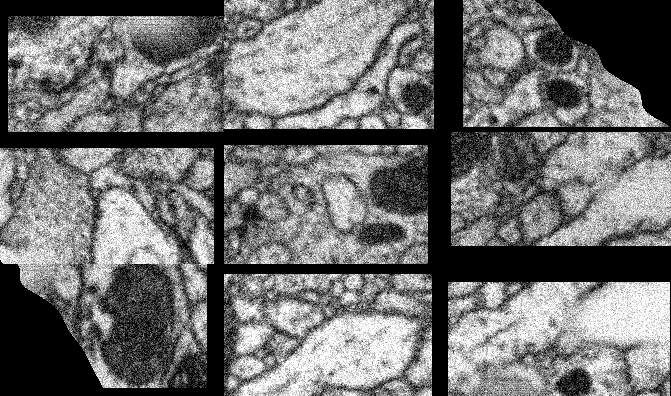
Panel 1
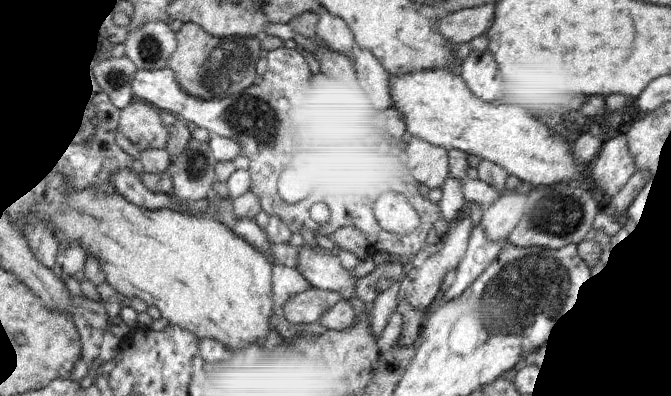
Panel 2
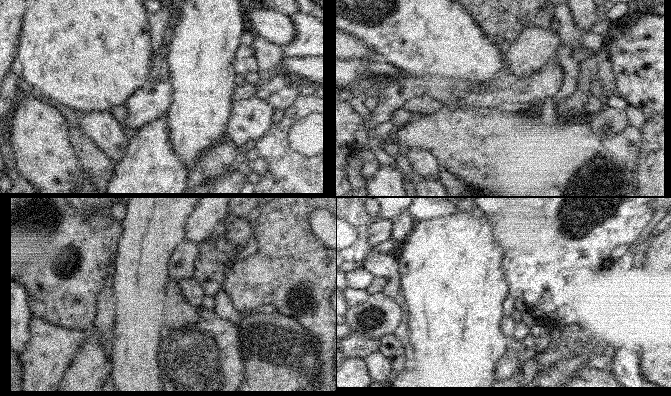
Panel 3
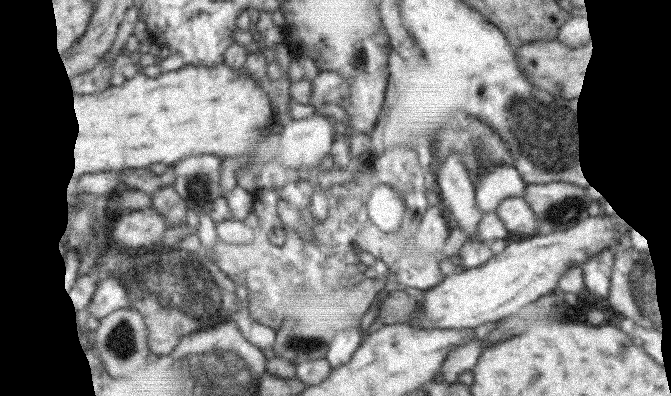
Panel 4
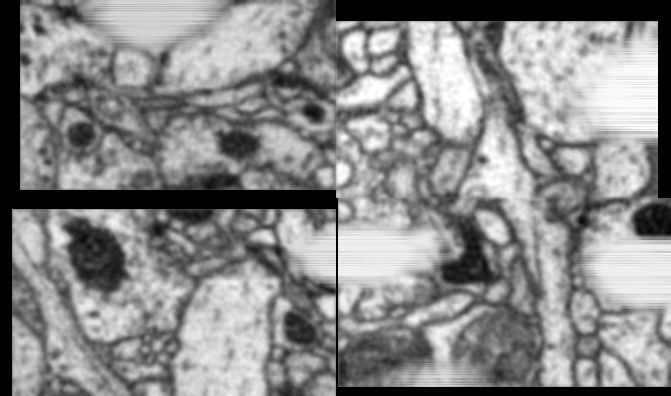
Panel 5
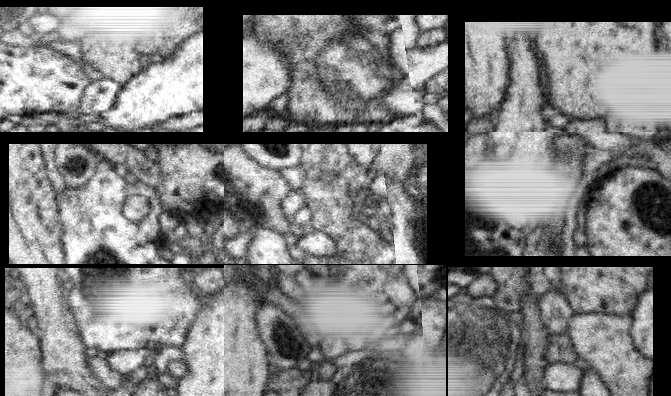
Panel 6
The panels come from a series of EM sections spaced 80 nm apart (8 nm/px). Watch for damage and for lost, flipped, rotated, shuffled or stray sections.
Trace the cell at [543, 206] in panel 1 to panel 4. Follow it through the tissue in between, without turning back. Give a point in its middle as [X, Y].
[272, 391]

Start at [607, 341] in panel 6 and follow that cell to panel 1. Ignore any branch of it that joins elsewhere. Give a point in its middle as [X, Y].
[651, 365]

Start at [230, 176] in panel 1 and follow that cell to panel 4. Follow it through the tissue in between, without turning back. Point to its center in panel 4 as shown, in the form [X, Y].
[303, 144]

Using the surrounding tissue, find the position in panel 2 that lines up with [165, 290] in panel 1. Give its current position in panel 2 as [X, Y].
[489, 288]

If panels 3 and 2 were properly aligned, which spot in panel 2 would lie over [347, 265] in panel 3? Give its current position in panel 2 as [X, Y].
[258, 176]

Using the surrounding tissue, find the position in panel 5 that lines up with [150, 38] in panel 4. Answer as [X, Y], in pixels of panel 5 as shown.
[132, 342]

